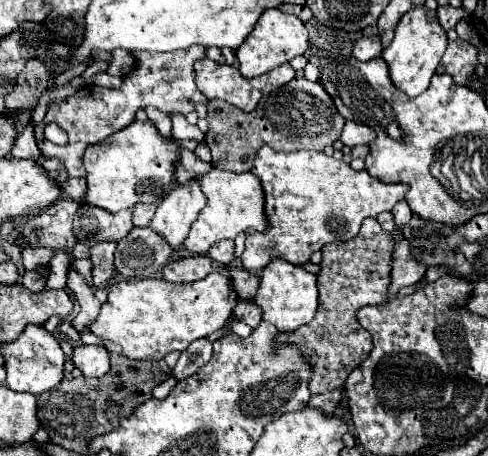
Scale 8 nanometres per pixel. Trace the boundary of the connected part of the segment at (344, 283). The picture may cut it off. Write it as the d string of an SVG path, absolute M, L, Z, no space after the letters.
M368 219L364 221L364 225L360 227L360 233L346 243L332 243L326 245L322 249L322 263L320 263L320 271L316 273L318 277L318 291L320 291L320 307L316 317L290 333L278 333L276 335L276 345L294 345L300 355L306 359L306 363L310 365L310 381L308 381L308 389L312 395L318 393L326 393L326 391L334 391L334 389L344 389L348 375L364 361L364 357L368 357L368 353L372 351L372 337L366 329L362 329L362 325L356 319L356 309L362 309L366 305L378 305L382 301L386 301L386 291L388 291L388 283L390 283L390 267L392 267L392 251L394 251L394 243L390 233L384 233L378 225L376 219Z

